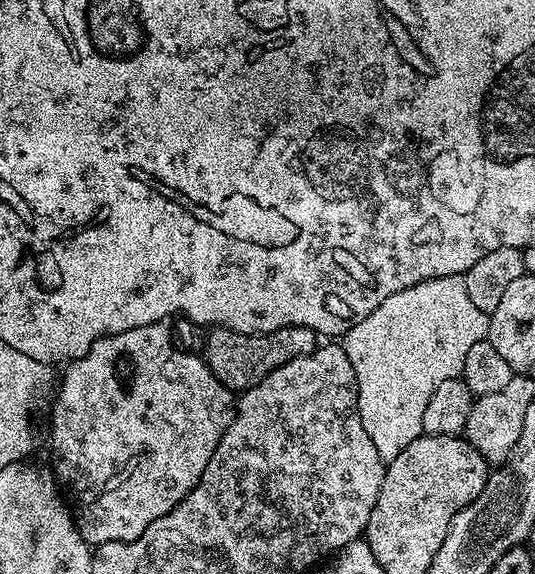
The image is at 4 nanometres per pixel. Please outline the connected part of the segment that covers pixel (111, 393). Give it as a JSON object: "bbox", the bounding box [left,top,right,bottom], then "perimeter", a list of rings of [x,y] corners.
{"bbox":[49,323,236,547],"perimeter":[[[163,323],[146,325],[145,327],[133,327],[129,331],[120,333],[109,333],[106,337],[98,337],[81,359],[70,362],[62,370],[64,371],[63,382],[60,383],[59,394],[56,395],[55,402],[51,405],[51,461],[49,460],[49,465],[55,474],[55,484],[59,486],[67,502],[67,508],[71,511],[71,518],[75,520],[81,539],[85,539],[92,547],[114,541],[137,539],[145,531],[145,527],[149,527],[149,523],[173,511],[173,507],[177,507],[187,497],[188,491],[199,482],[205,467],[209,467],[209,459],[213,459],[213,451],[217,451],[217,443],[221,443],[221,435],[227,430],[232,417],[235,416],[236,398],[232,390],[223,386],[221,379],[217,379],[217,375],[209,371],[206,361],[198,352],[186,353],[185,350],[178,349],[171,342],[171,333],[166,329],[167,327]]]}

